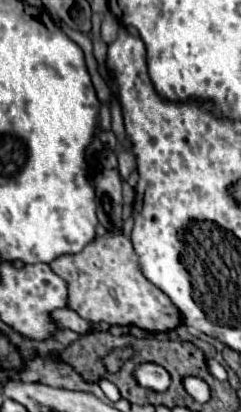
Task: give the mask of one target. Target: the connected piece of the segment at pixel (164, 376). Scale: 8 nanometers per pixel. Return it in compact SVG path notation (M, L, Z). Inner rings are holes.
M142 363L136 365L136 369L132 371L134 379L148 391L156 391L156 393L164 393L170 387L170 373L158 365L158 363Z

